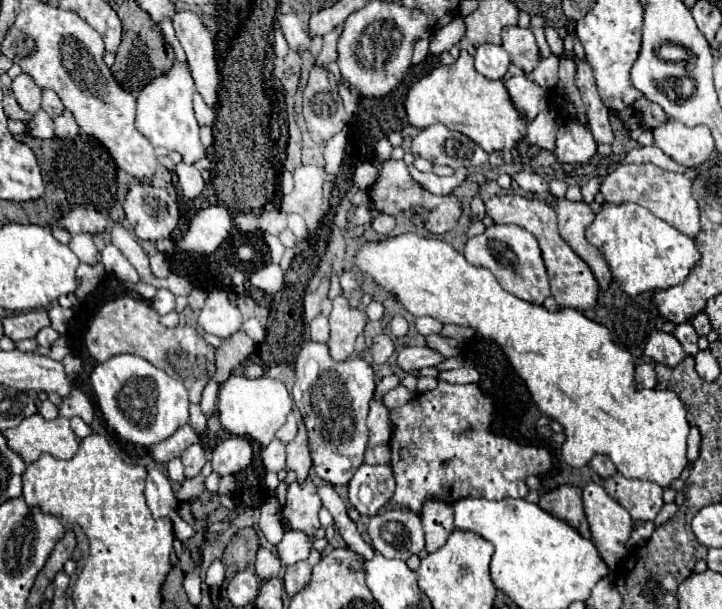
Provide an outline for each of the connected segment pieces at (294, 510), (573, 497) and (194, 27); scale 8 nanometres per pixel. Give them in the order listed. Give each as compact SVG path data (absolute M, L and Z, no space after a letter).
M308 477L304 483L294 481L288 487L282 515L286 521L290 521L292 529L300 529L308 535L314 535L320 529L320 521L318 521L320 507L322 507L322 501L316 493L316 485Z
M558 485L552 491L546 491L540 495L538 505L552 513L554 517L560 517L568 521L572 527L576 527L584 537L590 537L590 529L584 517L582 509L582 491L574 485Z
M178 9L178 13L172 17L172 25L176 39L186 51L196 91L210 107L216 107L220 75L214 59L214 35L204 25L204 17L192 9Z

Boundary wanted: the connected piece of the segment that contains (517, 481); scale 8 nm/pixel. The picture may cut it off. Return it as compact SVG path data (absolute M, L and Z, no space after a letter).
M440 381L434 391L420 393L404 409L392 413L396 425L392 445L392 471L396 473L396 493L392 505L420 513L428 497L454 503L460 497L484 497L500 501L504 497L526 497L524 477L550 471L550 453L542 447L520 445L508 437L490 433L492 399L476 385L450 385Z

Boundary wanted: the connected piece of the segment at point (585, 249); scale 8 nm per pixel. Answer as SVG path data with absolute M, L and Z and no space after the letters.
M558 197L556 213L558 213L558 229L562 239L574 249L576 255L580 255L590 265L594 277L598 279L600 289L606 291L612 283L608 263L602 259L596 247L592 247L584 237L586 227L594 221L594 211L584 201L568 201L566 197Z

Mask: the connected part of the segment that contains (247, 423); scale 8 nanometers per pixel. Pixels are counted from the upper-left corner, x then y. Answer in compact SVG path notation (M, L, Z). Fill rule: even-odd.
M232 375L220 385L218 411L220 423L232 435L242 435L248 437L250 441L258 441L260 445L268 445L274 439L276 431L284 425L288 413L292 411L292 397L282 381L272 379L268 375L262 375L258 379Z

